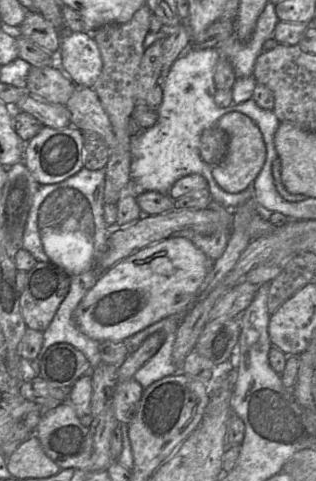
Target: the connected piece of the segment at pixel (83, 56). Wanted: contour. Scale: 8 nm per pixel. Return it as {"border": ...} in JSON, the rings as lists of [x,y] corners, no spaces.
{"border":[[[89,32],[62,35],[57,54],[59,68],[76,86],[92,87],[102,72],[102,58]]]}

